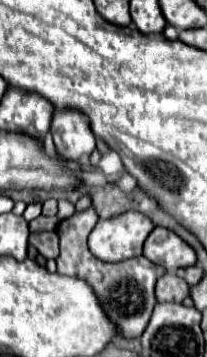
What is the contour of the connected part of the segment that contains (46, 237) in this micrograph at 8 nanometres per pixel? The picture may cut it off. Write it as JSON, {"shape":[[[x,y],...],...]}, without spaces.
{"shape":[[[55,231],[31,233],[29,243],[31,243],[45,259],[57,259],[57,255],[59,255],[59,237],[57,237]]]}

